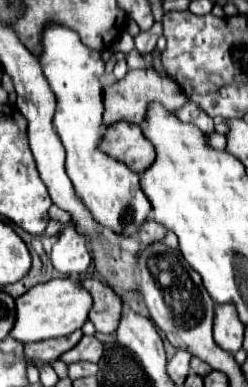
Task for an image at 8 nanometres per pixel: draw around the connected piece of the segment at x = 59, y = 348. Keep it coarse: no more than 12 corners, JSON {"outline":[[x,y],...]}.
{"outline":[[82,330],[70,336],[24,344],[24,354],[58,360],[76,346]]}

